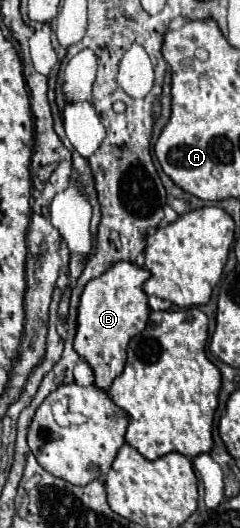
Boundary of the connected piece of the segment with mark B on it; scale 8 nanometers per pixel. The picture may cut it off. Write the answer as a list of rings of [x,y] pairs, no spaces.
[[[119,261],[113,263],[101,277],[91,279],[81,293],[75,351],[93,367],[95,385],[99,389],[109,389],[113,379],[123,371],[129,341],[145,329],[149,317],[149,297],[143,291],[143,283],[149,277],[151,273],[145,267]]]

